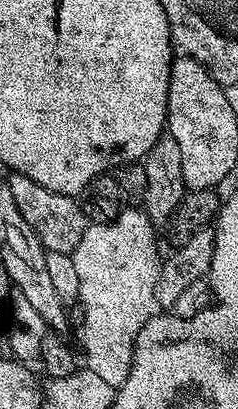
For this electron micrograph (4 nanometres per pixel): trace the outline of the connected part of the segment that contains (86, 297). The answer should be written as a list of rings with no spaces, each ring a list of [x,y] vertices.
[[[130,207],[124,208],[116,217],[112,217],[106,221],[100,221],[98,223],[88,224],[85,235],[81,235],[81,243],[77,243],[74,253],[71,254],[73,264],[77,270],[77,276],[81,283],[81,291],[79,292],[78,304],[83,307],[83,321],[81,324],[81,330],[83,330],[83,353],[81,349],[81,357],[85,360],[86,368],[93,371],[93,375],[98,375],[101,379],[105,379],[105,383],[114,385],[116,387],[123,385],[125,379],[131,373],[131,364],[133,363],[133,355],[135,354],[135,340],[137,335],[141,331],[141,327],[151,317],[156,316],[157,302],[155,299],[155,292],[157,291],[157,279],[159,278],[159,266],[161,264],[161,253],[159,257],[159,245],[155,242],[155,229],[150,217],[142,208],[136,207],[136,209],[130,209]]]

